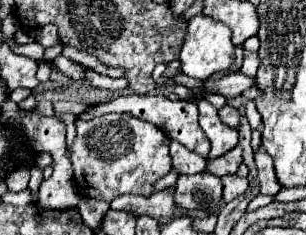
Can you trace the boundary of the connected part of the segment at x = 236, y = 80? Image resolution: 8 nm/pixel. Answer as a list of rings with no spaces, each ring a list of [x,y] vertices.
[[[234,72],[234,74],[224,74],[224,78],[220,78],[220,80],[206,80],[204,90],[232,98],[232,96],[240,96],[244,90],[252,88],[254,84],[256,84],[256,80],[252,76]]]

